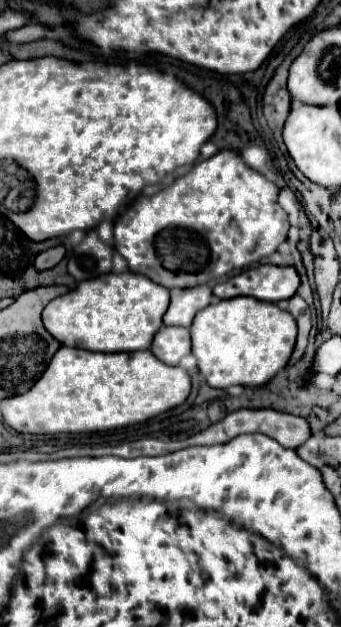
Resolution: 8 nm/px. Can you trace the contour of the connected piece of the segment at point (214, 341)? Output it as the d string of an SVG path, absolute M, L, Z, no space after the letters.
M247 296L219 300L199 312L191 324L193 354L211 388L267 384L287 366L295 348L295 338L297 324L287 310L281 310L273 302L259 302Z

